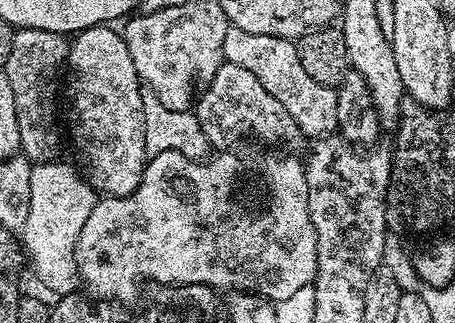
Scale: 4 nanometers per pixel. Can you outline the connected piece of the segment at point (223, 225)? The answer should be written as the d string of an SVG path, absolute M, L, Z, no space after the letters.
M174 150L159 152L152 155L145 163L143 180L139 184L139 188L135 188L135 192L122 198L105 196L95 202L90 216L78 234L77 246L74 248L80 281L94 299L116 300L121 304L130 304L129 302L133 302L137 298L137 289L144 282L153 281L161 286L212 286L218 292L260 294L262 298L268 298L270 302L276 304L287 300L287 296L299 292L299 288L313 285L317 275L317 241L315 240L315 228L311 224L311 216L307 208L307 176L302 159L288 158L285 154L265 154L261 158L261 154L257 150L245 150L242 154L221 153L225 154L215 155L216 153L214 153L204 160L198 160L183 156Z

